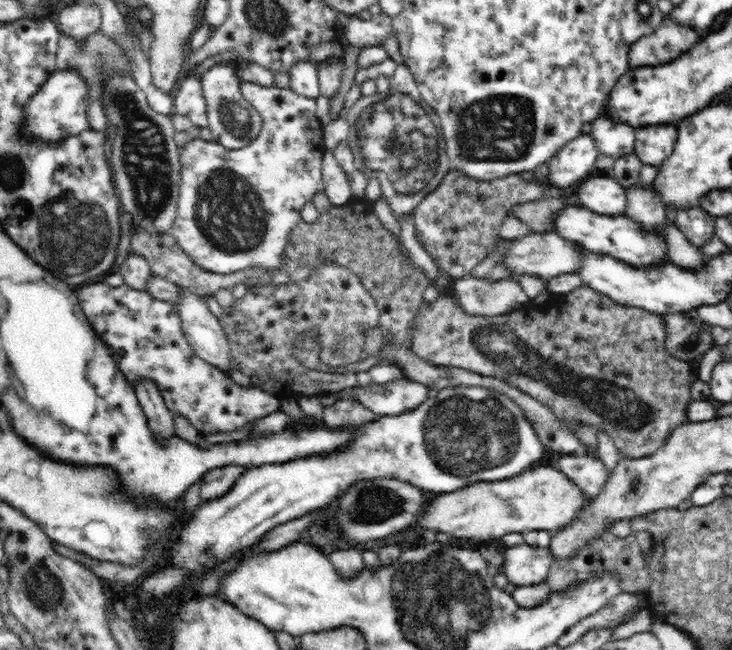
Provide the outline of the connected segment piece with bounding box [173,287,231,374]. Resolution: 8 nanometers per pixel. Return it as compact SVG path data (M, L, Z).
M180 287L180 289L182 289L182 300L173 306L178 309L178 316L182 321L182 331L184 331L186 340L199 357L220 369L222 373L229 374L229 370L231 370L231 346L219 319L210 312L206 302L198 294L190 292L187 288Z

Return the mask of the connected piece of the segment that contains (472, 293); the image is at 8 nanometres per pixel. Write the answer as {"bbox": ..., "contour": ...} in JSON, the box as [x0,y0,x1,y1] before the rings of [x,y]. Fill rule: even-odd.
{"bbox":[450,262,531,317],"contour":[[[499,262],[493,267],[488,277],[475,278],[469,275],[467,278],[453,278],[454,282],[450,289],[456,302],[461,305],[468,315],[483,317],[503,315],[531,301],[520,283],[510,278],[511,272],[503,263]]]}

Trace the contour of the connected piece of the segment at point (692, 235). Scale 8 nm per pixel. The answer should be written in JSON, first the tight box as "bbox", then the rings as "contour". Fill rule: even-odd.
{"bbox":[675,207,715,248],"contour":[[[701,207],[676,209],[675,223],[696,247],[701,248],[715,235],[714,221],[715,217]]]}

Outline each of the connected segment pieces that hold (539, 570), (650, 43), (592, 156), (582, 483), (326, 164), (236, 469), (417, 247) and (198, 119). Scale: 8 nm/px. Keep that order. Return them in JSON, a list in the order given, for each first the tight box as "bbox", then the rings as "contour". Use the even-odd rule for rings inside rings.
[{"bbox":[496,544,553,587],"contour":[[[521,544],[508,548],[506,554],[496,561],[509,582],[517,587],[537,585],[545,582],[553,564],[550,547],[534,547]]]},{"bbox":[629,16,698,68],"contour":[[[670,16],[663,21],[652,35],[644,36],[629,46],[630,68],[670,63],[698,42],[698,34],[693,28],[677,24]]]},{"bbox":[547,132,598,188],"contour":[[[581,132],[580,136],[567,142],[558,154],[548,160],[550,173],[547,181],[566,188],[581,178],[588,178],[590,171],[595,168],[598,155],[594,137],[591,133]]]},{"bbox":[554,453,609,499],"contour":[[[580,453],[558,456],[554,458],[554,466],[568,479],[573,480],[580,490],[584,491],[586,499],[592,499],[600,494],[609,470],[604,463],[595,456],[582,455]],[[558,460],[558,466],[556,466]]]},{"bbox":[322,150,353,206],"contour":[[[328,150],[322,158],[322,179],[324,179],[324,193],[330,204],[340,206],[350,202],[353,196],[351,184],[346,172],[336,163],[336,157]]]},{"bbox":[200,465,246,503],"contour":[[[228,465],[210,469],[201,476],[200,497],[202,503],[221,498],[227,493],[240,475],[246,470],[246,466]]]},{"bbox":[399,213,439,280],"contour":[[[413,213],[404,215],[401,218],[401,229],[402,232],[400,232],[399,238],[410,262],[414,263],[414,265],[418,265],[429,280],[436,278],[439,268],[415,237]]]},{"bbox":[173,77,207,127],"contour":[[[186,77],[173,98],[173,113],[187,116],[194,127],[207,127],[207,104],[201,89],[200,77]]]}]

